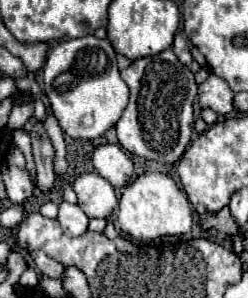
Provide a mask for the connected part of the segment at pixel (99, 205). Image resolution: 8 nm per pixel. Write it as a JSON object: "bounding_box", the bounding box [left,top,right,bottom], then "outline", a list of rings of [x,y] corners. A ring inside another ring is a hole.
{"bounding_box":[73,173,117,217],"outline":[[[81,173],[73,189],[77,193],[77,203],[91,217],[109,217],[117,207],[117,195],[113,185],[99,173]]]}

